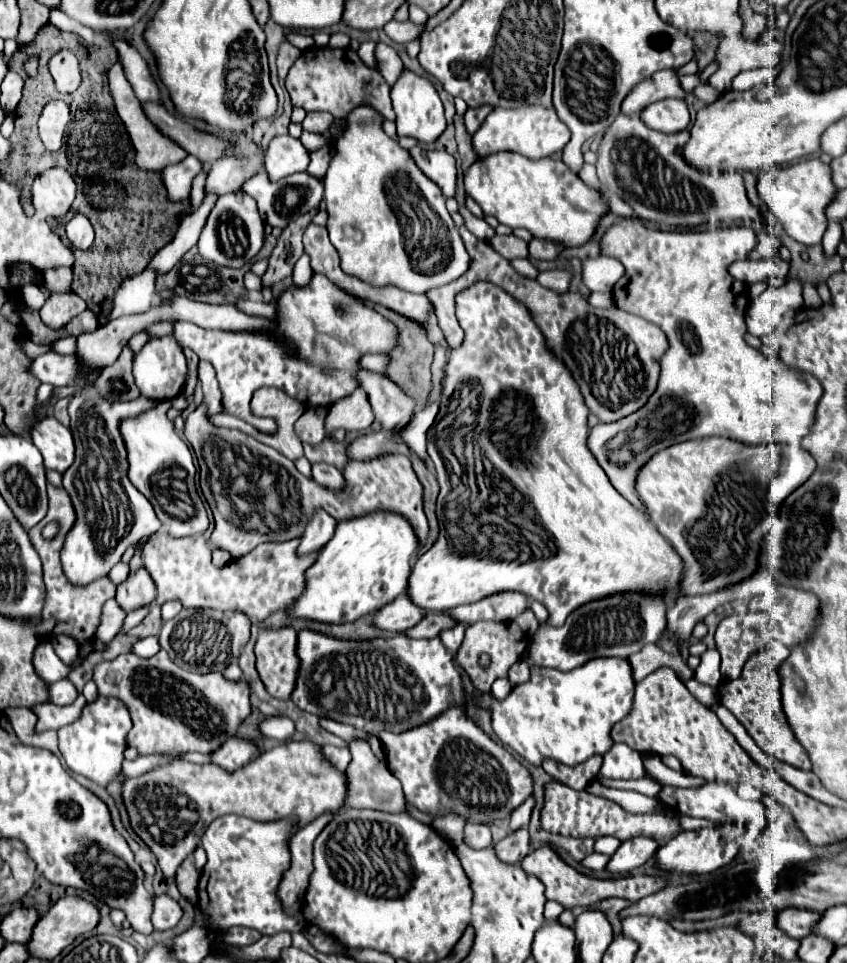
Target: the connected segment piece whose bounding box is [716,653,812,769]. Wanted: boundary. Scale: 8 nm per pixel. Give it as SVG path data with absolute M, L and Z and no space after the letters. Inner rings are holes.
M756 653L752 655L748 661L746 661L746 667L742 669L742 675L738 679L732 679L730 683L722 681L720 687L716 689L716 697L718 701L740 721L744 723L748 735L756 741L756 745L760 749L764 749L766 753L770 753L772 757L776 757L778 761L784 761L788 765L794 765L798 769L810 769L810 759L804 751L804 747L794 739L788 723L786 723L786 717L784 717L784 711L782 711L782 703L780 703L780 697L768 693L766 685L770 681L770 677L774 677L778 673L778 661L766 661L762 653Z

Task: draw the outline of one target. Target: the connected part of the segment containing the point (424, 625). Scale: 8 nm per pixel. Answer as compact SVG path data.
M426 613L426 617L420 623L406 629L404 633L408 637L416 637L416 639L424 639L424 637L430 639L430 637L438 637L438 633L442 629L448 629L454 625L456 625L456 621L448 613Z

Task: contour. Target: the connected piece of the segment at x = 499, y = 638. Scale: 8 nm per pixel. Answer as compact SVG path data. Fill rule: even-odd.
M480 621L474 625L468 625L466 637L456 653L456 663L468 673L474 689L478 691L490 691L490 685L496 677L506 677L506 671L510 665L514 665L518 659L524 657L526 651L526 635L514 625L514 623L492 623L492 621ZM490 653L490 667L478 665L478 655Z

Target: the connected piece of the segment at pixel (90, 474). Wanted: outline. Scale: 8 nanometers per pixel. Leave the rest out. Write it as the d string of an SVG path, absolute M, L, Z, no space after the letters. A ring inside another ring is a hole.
M96 375L72 397L68 407L72 421L70 429L76 441L76 461L62 475L62 485L72 499L76 521L64 539L60 559L64 575L74 585L88 585L94 579L106 577L110 569L120 563L128 547L136 547L142 537L152 535L162 527L150 501L128 481L126 449L118 431L122 419L136 417L156 403L148 399L148 405L114 405L96 393L94 381ZM96 487L100 487L100 493L96 493Z

